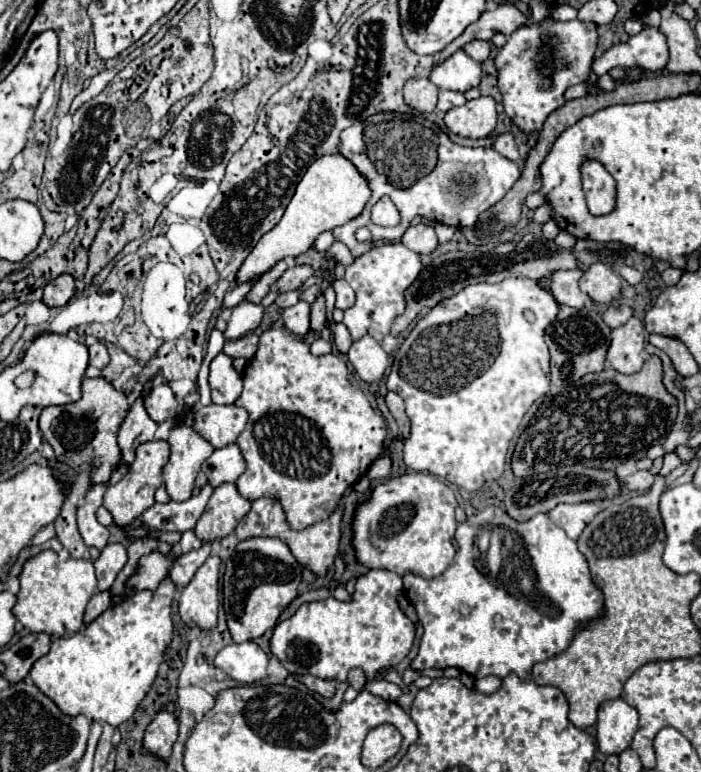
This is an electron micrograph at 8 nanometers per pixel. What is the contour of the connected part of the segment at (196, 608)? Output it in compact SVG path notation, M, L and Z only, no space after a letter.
M210 556L180 592L178 610L186 626L212 630L218 618L218 574L220 556Z

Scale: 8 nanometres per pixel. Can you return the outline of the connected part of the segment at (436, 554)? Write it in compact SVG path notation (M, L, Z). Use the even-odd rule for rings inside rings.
M414 472L414 474L404 474L398 478L388 480L386 484L378 484L372 490L372 496L366 504L360 504L356 510L354 518L354 548L356 548L356 558L360 564L368 568L386 568L396 574L404 572L414 572L422 578L434 578L440 576L454 560L454 546L452 546L452 536L456 532L456 518L454 518L454 508L458 506L454 492L434 478L428 472Z

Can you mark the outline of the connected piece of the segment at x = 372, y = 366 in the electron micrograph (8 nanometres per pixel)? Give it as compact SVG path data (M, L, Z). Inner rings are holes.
M372 336L356 340L348 350L348 360L364 382L380 380L388 366L388 354Z

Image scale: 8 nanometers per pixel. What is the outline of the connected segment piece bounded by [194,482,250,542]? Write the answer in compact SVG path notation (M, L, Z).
M220 484L208 500L204 514L200 516L194 532L202 542L224 538L234 532L236 524L248 514L250 502L240 496L234 484Z

